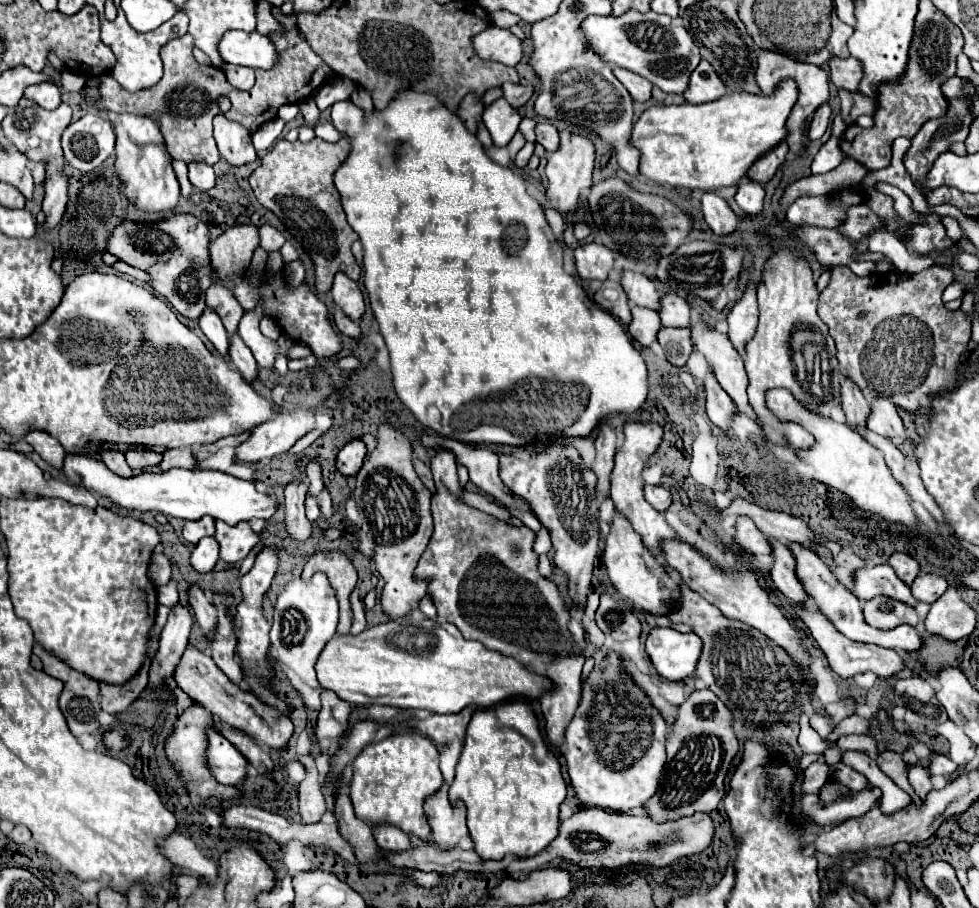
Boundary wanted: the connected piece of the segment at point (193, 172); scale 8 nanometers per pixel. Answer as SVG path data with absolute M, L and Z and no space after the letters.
M190 162L188 170L190 170L188 172L190 182L198 190L210 190L214 186L214 170L212 170L212 166L208 166L204 162Z

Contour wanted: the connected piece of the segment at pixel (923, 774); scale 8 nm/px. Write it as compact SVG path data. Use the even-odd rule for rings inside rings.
M908 766L908 780L918 794L918 798L924 798L932 790L932 780L930 774L922 766Z

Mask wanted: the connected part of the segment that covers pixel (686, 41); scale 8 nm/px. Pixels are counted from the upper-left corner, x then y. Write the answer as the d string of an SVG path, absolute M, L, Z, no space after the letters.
M652 10L646 14L626 12L618 18L590 16L586 18L586 24L582 24L582 30L602 60L644 76L666 94L684 94L688 90L690 74L702 60L700 50L686 28L674 26L668 16Z

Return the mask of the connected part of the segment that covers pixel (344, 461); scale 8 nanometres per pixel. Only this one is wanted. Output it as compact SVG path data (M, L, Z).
M352 440L348 442L336 456L336 470L342 474L342 476L354 476L362 462L364 462L364 456L366 456L366 446L362 440Z

